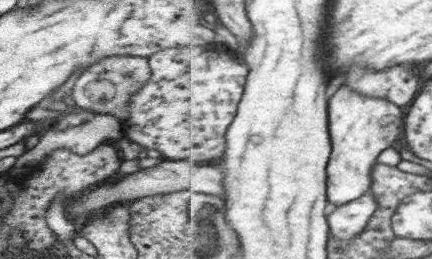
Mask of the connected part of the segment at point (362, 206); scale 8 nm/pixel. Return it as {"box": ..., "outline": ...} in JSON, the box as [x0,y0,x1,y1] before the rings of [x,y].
{"box":[328,192,378,241],"outline":[[[371,192],[346,205],[332,206],[328,213],[332,235],[343,241],[354,240],[368,226],[378,207]]]}

